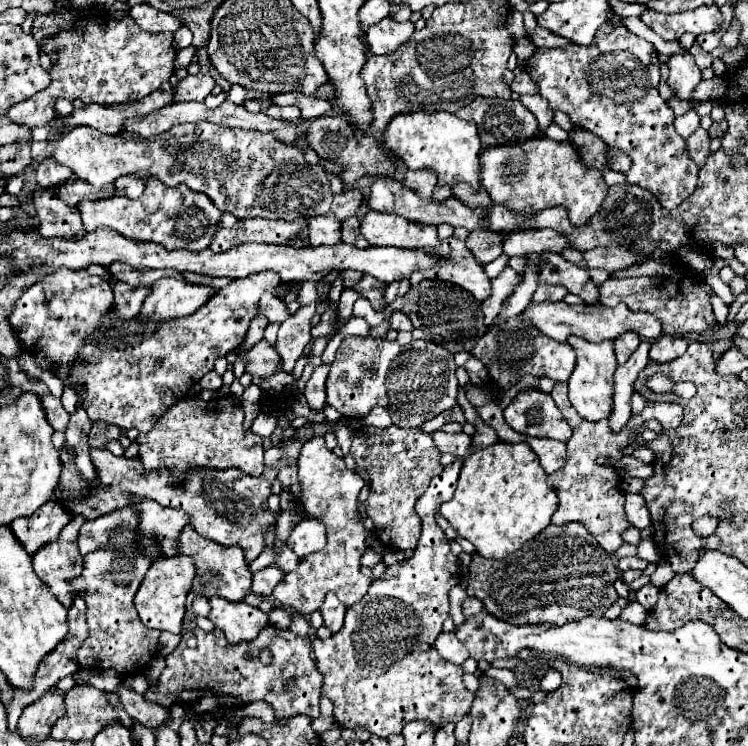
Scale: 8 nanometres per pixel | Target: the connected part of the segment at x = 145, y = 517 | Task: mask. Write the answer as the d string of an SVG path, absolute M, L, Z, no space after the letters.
M149 498L137 500L133 502L133 506L139 508L139 516L141 516L139 528L143 532L157 536L159 546L165 556L179 556L181 550L179 546L175 546L175 542L179 542L179 534L183 526L191 524L191 518L187 518L183 510L163 508L155 500L149 500Z

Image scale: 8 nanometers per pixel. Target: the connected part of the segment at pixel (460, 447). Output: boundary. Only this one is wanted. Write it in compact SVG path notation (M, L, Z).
M439 430L439 432L433 432L433 440L435 440L435 446L439 448L441 454L449 452L455 458L463 458L469 452L469 444L471 444L471 438L465 432L447 434L447 432Z

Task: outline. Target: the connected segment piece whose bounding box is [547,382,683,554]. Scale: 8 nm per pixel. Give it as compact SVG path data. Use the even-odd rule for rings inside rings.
M557 382L553 392L551 392L551 398L555 400L557 408L563 412L567 424L571 426L573 430L573 436L567 440L567 462L565 466L551 474L547 478L547 484L557 492L557 498L559 498L559 508L557 512L553 514L551 518L551 524L567 524L567 522L581 522L587 532L591 536L595 536L595 540L599 542L599 546L605 550L605 552L615 552L623 540L621 540L621 534L625 528L629 528L631 524L627 522L627 516L625 516L625 510L623 510L623 504L625 504L625 494L621 490L623 486L623 480L617 472L617 468L613 466L599 466L595 464L595 458L597 456L603 456L611 462L615 460L621 460L623 458L623 448L627 448L627 442L633 434L633 430L641 430L641 424L655 418L663 424L665 430L671 430L675 426L679 426L681 418L683 418L683 410L679 404L665 404L665 402L649 402L641 414L637 416L631 416L631 420L627 422L627 426L619 432L619 434L613 434L611 428L609 428L609 422L607 420L601 420L601 422L589 422L585 418L581 418L577 414L577 410L571 406L569 398L567 398L567 384L563 382Z

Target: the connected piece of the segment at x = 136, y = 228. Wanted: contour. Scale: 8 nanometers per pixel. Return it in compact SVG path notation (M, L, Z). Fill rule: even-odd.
M155 178L145 184L145 192L137 200L129 200L125 196L113 196L95 202L83 200L79 204L79 212L83 218L83 226L89 232L99 226L109 226L131 240L157 242L167 250L185 248L193 252L209 248L217 232L217 220L221 216L221 210L205 194L193 192L187 186L167 188Z

